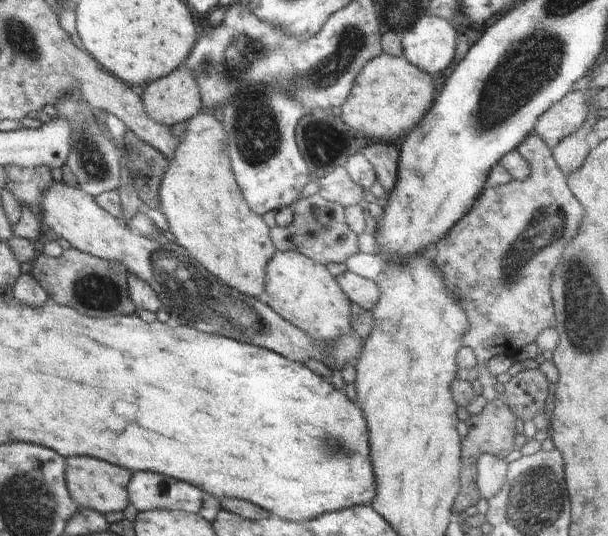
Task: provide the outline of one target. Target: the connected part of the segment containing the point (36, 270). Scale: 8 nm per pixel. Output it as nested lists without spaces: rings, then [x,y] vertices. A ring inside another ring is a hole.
[[[69,248],[56,258],[39,251],[30,274],[52,302],[79,309],[89,317],[130,316],[136,313],[137,307],[128,290],[128,271],[117,260],[107,261],[77,248]]]

